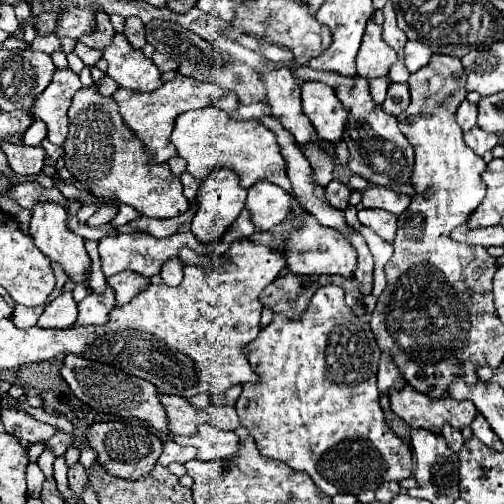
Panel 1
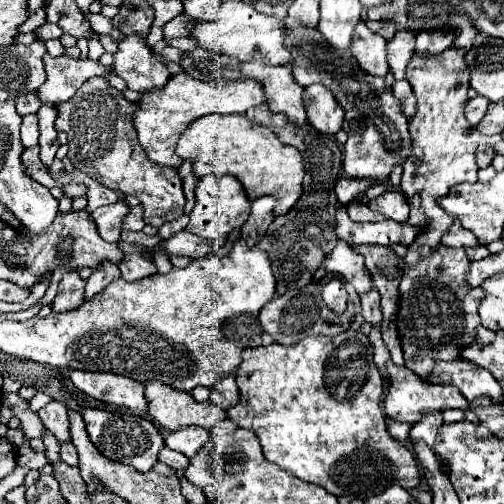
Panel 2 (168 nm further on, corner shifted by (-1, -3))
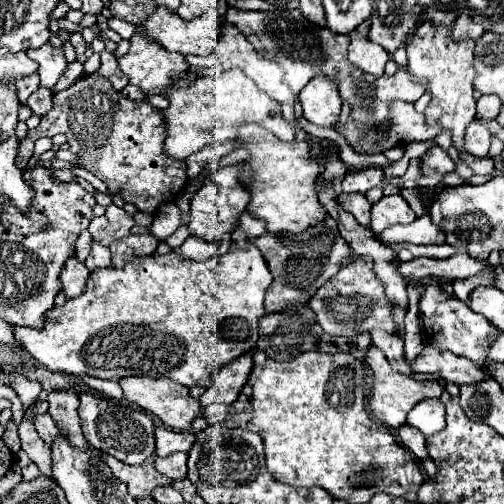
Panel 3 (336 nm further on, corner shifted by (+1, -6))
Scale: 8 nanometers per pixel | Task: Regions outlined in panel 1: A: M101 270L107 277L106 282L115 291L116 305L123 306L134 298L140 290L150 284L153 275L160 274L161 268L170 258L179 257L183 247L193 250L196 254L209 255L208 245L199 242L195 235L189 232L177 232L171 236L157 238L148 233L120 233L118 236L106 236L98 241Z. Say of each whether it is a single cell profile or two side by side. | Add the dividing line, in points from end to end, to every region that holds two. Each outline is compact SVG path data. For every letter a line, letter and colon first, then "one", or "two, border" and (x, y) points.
A: two, border (107, 278), (113, 273), (127, 269), (149, 278)

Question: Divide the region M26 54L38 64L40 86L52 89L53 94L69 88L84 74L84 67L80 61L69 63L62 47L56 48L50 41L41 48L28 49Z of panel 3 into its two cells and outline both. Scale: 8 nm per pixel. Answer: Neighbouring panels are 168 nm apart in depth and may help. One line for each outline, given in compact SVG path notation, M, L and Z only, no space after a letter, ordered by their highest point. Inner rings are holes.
M50 41L41 48L31 48L26 51L27 56L38 64L40 86L52 89L62 73L67 69L69 62L66 60L62 47L56 48Z
M75 60L74 62L70 62L67 66L67 69L62 73L62 75L58 79L56 85L53 86L53 94L56 92L61 92L61 90L72 86L72 84L74 84L74 82L76 82L77 79L82 76L82 74L84 74L83 72L84 67L80 61Z

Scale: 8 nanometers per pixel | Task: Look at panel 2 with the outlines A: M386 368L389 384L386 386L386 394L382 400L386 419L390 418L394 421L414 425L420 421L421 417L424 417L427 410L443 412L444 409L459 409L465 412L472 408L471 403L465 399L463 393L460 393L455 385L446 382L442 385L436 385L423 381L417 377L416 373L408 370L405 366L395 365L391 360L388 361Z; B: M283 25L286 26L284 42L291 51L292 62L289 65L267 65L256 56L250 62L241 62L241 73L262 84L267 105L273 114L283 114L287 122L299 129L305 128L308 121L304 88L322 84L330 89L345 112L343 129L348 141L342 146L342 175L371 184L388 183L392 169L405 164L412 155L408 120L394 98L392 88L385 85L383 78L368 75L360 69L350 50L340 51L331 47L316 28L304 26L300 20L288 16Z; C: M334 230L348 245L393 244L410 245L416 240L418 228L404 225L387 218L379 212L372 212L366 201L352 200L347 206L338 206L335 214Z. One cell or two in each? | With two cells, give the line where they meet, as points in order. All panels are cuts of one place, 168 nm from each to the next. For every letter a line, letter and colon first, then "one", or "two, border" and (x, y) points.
A: one
B: two, border (288, 66), (291, 68), (292, 76), (304, 87)
C: two, border (347, 206), (347, 214), (354, 221), (386, 220)

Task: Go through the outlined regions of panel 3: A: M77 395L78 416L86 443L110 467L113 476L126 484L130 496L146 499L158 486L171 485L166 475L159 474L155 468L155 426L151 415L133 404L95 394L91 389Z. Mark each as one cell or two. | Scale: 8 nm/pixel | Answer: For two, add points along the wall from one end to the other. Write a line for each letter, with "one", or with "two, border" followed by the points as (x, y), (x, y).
A: two, border (92, 450), (94, 448), (97, 449), (129, 464), (142, 463), (149, 456), (154, 457)

